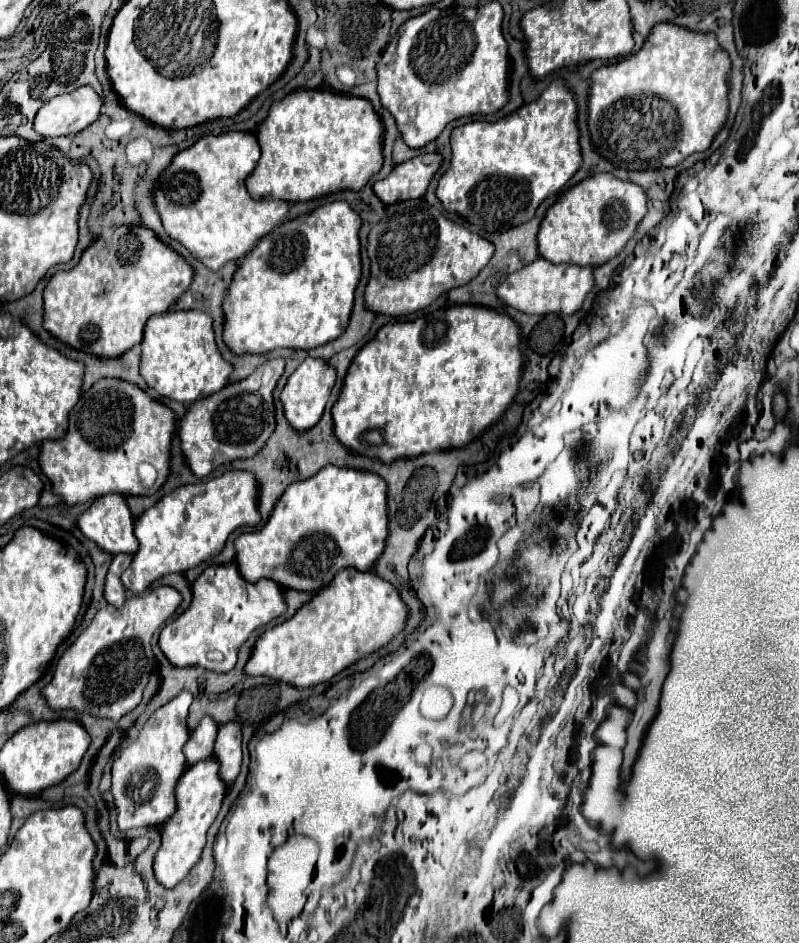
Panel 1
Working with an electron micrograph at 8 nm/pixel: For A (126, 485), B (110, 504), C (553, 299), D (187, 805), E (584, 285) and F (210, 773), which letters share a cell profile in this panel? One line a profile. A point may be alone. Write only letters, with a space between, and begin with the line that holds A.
A
B
C E
D F

